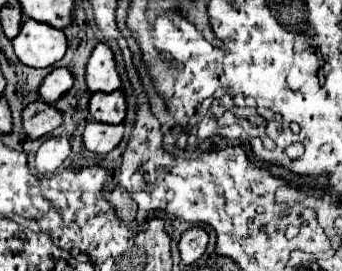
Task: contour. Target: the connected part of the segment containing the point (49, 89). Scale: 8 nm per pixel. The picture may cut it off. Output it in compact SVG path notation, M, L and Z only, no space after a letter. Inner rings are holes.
M56 68L52 70L40 88L40 100L46 100L48 104L56 102L62 94L66 94L74 84L74 76L68 68Z

